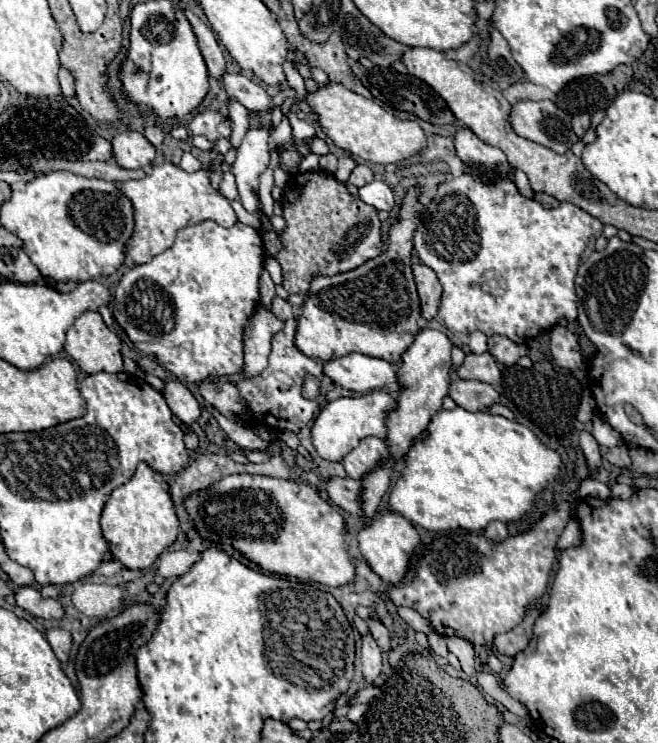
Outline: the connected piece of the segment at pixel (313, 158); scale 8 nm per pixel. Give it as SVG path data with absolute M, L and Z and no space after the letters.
M309 153L307 157L303 157L303 161L299 163L299 171L307 173L307 171L317 171L319 169L319 155Z

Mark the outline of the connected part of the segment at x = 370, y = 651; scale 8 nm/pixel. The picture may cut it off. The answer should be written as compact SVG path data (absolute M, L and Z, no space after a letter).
M365 635L361 641L361 663L363 663L363 677L369 683L381 675L383 651L377 647L377 643L371 635Z

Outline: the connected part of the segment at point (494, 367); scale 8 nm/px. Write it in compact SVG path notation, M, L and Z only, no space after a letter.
M491 353L483 355L467 355L465 363L457 371L459 379L471 379L471 381L483 381L491 383L493 387L501 385L501 365L495 361Z

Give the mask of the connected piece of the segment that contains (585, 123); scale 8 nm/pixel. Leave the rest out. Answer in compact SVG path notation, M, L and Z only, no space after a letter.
M581 113L581 115L573 117L573 129L575 129L575 133L577 133L579 137L583 137L589 127L591 127L591 117L589 117L587 113Z

